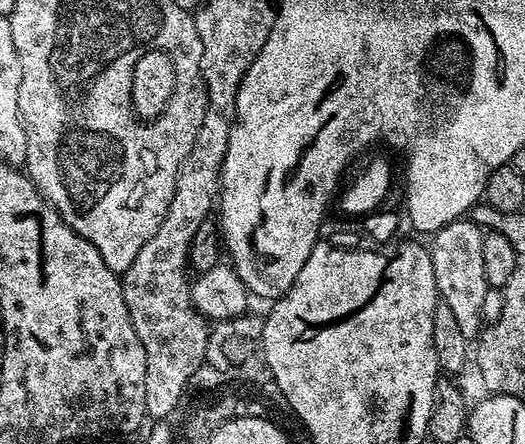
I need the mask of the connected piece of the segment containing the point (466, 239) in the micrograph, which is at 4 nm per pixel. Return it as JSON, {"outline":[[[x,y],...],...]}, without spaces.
{"outline":[[[458,220],[436,231],[432,238],[429,255],[435,268],[438,299],[451,308],[463,336],[476,339],[483,329],[483,300],[491,288],[483,273],[483,231],[471,220]]]}

